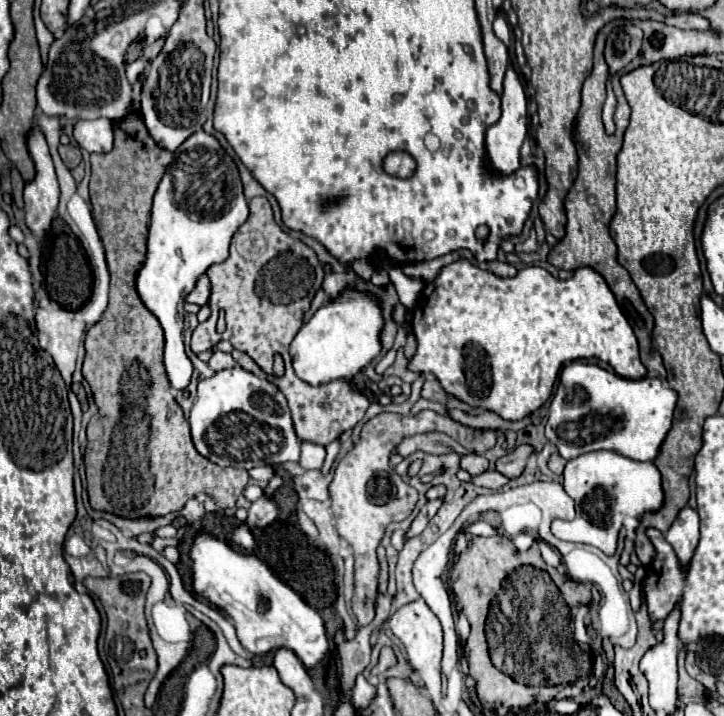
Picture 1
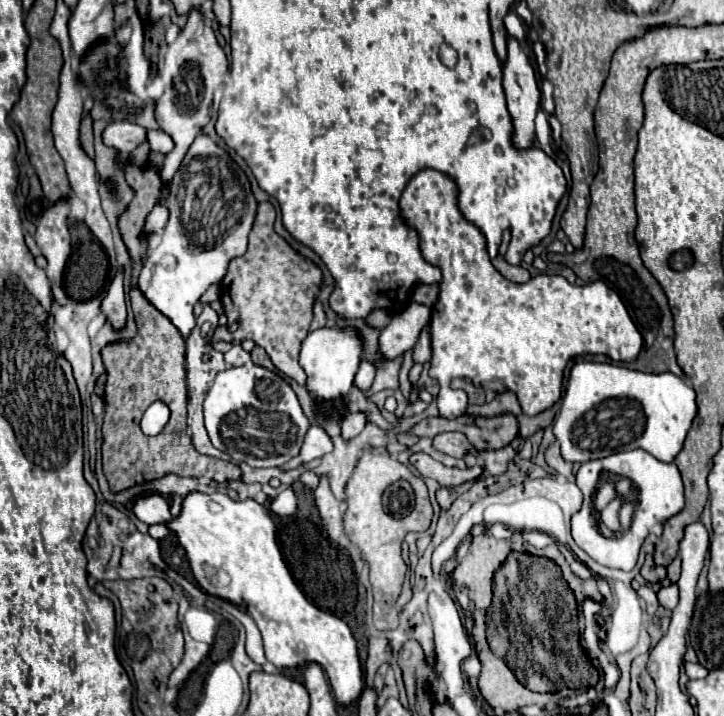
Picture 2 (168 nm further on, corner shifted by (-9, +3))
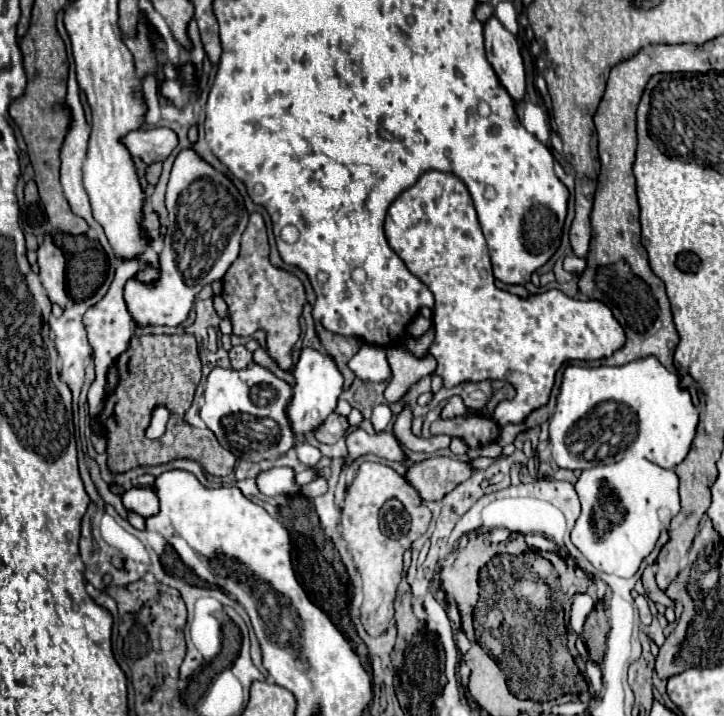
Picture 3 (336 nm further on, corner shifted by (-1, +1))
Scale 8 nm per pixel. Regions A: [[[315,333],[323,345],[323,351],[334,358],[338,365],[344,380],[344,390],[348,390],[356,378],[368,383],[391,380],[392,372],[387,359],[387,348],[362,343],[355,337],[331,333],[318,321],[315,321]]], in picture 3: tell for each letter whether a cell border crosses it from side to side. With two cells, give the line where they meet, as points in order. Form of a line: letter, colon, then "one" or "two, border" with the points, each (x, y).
A: two, border (363, 343), (346, 363), (346, 366), (355, 378)

